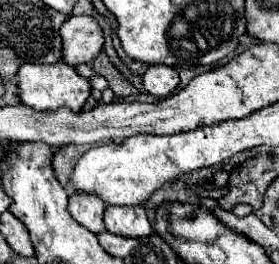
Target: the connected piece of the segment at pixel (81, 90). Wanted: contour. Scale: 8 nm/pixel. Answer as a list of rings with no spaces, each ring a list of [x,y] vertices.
[[[63,61],[53,63],[53,65],[35,65],[35,63],[25,63],[17,71],[17,87],[19,87],[19,101],[21,105],[27,105],[35,111],[57,111],[59,107],[69,107],[71,111],[81,111],[85,105],[89,93],[91,93],[91,83],[89,79],[83,79],[75,67],[67,67]]]

